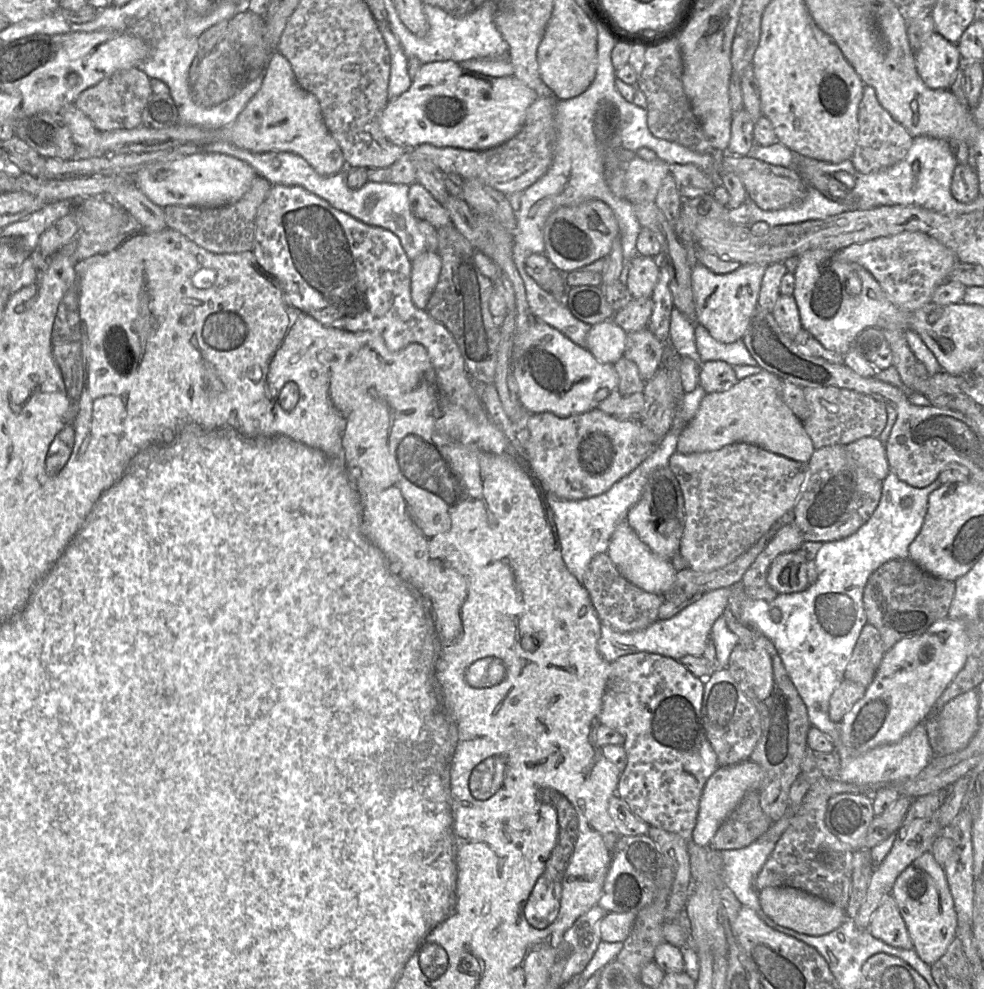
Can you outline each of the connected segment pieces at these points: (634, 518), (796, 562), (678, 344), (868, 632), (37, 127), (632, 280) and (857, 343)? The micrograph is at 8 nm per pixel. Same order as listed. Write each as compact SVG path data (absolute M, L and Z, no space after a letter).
M669 466L655 470L648 478L640 499L630 508L627 520L640 540L661 558L671 560L679 552L685 526L685 508L680 484Z
M798 550L778 555L769 567L768 585L778 594L805 590L810 585L807 578L807 562Z
M673 307L669 341L680 356L689 357L702 366L703 362L696 347L694 327L693 321Z
M866 623L854 646L844 677L867 688L873 681L885 655L879 631Z
M40 112L13 120L13 129L20 139L44 158L73 159L76 144L60 113Z
M636 256L632 261L627 288L633 298L651 297L660 274L660 259Z
M867 327L855 338L854 345L877 369L883 370L893 365L893 355L881 329Z

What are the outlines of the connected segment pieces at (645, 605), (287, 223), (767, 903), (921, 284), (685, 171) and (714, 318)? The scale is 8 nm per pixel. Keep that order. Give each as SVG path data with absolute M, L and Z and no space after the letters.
M608 552L597 554L590 562L583 584L602 623L614 630L630 632L649 627L658 620L662 595L647 592L629 582L612 562Z
M275 184L271 186L270 192L258 209L256 216L256 230L254 247L252 250L260 266L268 273L276 276L281 284L284 300L286 304L297 308L298 310L308 314L321 324L333 328L347 330L351 332L374 331L379 333L389 350L398 351L405 348L411 343L419 343L423 345L429 355L431 363L434 367L440 392L452 403L456 405L464 405L470 416L482 415L483 402L479 397L479 392L474 381L466 370L464 359L459 351L451 333L444 325L434 320L425 309L416 307L411 298L411 263L404 251L399 238L388 229L368 225L353 216L338 210L331 206L326 200L298 186L286 186Z
M767 887L759 891L763 912L776 924L811 936L821 936L837 929L846 919L845 909L792 887Z
M911 231L853 244L840 249L836 255L841 261L857 263L869 271L888 298L908 312L932 302L935 289L948 280L951 269L958 261L954 252L935 238Z
M693 164L670 165L670 173L682 199L711 194L716 188L711 178Z
M701 263L691 269L691 284L696 309L696 322L723 343L743 339L744 333L758 308L761 282L767 266L744 264L737 270L717 274Z

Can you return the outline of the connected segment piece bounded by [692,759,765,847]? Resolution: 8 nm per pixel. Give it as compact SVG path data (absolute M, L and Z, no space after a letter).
M752 760L730 766L719 767L707 780L700 801L696 825L692 833L692 841L707 847L721 824L739 805L743 797L752 790L760 791L764 786L762 767Z

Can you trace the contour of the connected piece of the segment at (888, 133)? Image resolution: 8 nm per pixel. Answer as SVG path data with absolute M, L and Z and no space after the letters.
M864 85L857 111L858 134L851 157L856 171L868 174L892 166L905 158L914 138L881 106L872 87Z

